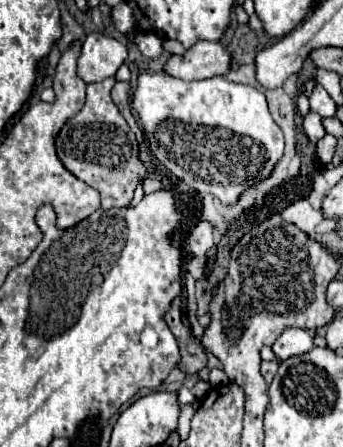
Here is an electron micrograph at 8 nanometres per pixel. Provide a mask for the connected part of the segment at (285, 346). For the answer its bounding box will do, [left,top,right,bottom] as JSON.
[272,329,312,361]

